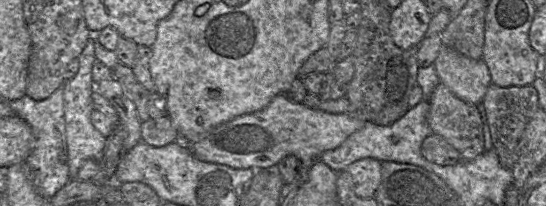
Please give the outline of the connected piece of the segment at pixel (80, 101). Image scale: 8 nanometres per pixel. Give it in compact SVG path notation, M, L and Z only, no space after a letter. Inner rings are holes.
M93 37L87 42L77 59L79 59L80 62L78 72L74 77L66 80L63 84L66 143L71 179L76 178L78 171L85 160L94 159L99 162L103 157L106 144L106 137L101 135L91 122L91 114L95 109L92 100L92 93L95 90L92 69L96 60Z

